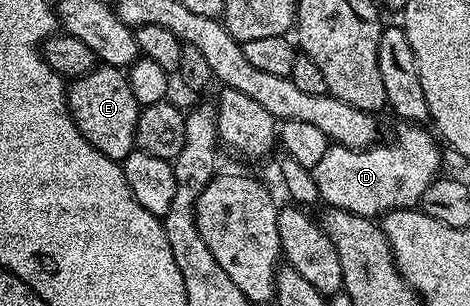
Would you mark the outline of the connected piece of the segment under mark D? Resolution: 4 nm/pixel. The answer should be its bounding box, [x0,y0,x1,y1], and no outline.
[311,124,442,218]

